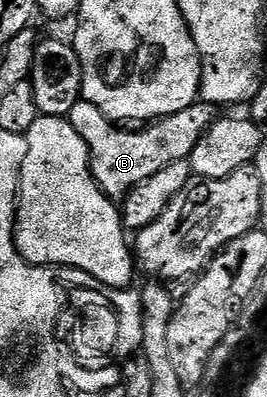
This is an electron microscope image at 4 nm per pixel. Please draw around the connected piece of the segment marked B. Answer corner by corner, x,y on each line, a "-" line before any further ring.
80,99
72,108
68,119
76,130
76,134
80,134
80,138
84,138
84,142
88,146
90,169
100,186
100,190
104,190
106,196
118,202
136,186
140,186
145,180
152,178
152,174
156,174
156,170
164,170
164,166
172,166
172,162
189,160
192,150
196,150
196,142
200,142
200,138
204,138
207,130
220,119
220,108
216,104
199,102
188,106
188,110
180,110
180,114
163,116
153,121
149,126
139,127
142,128
139,132
129,132
126,129
129,127
119,126
115,121
109,120
99,108
92,106
92,102

